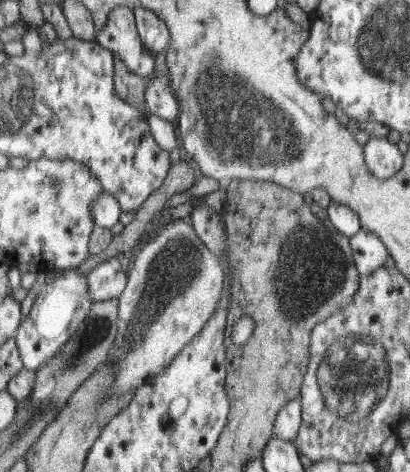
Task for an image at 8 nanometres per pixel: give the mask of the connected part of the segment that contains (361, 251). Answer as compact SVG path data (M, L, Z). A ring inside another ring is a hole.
M360 229L349 238L359 277L370 275L384 266L388 251L383 241L368 230Z

